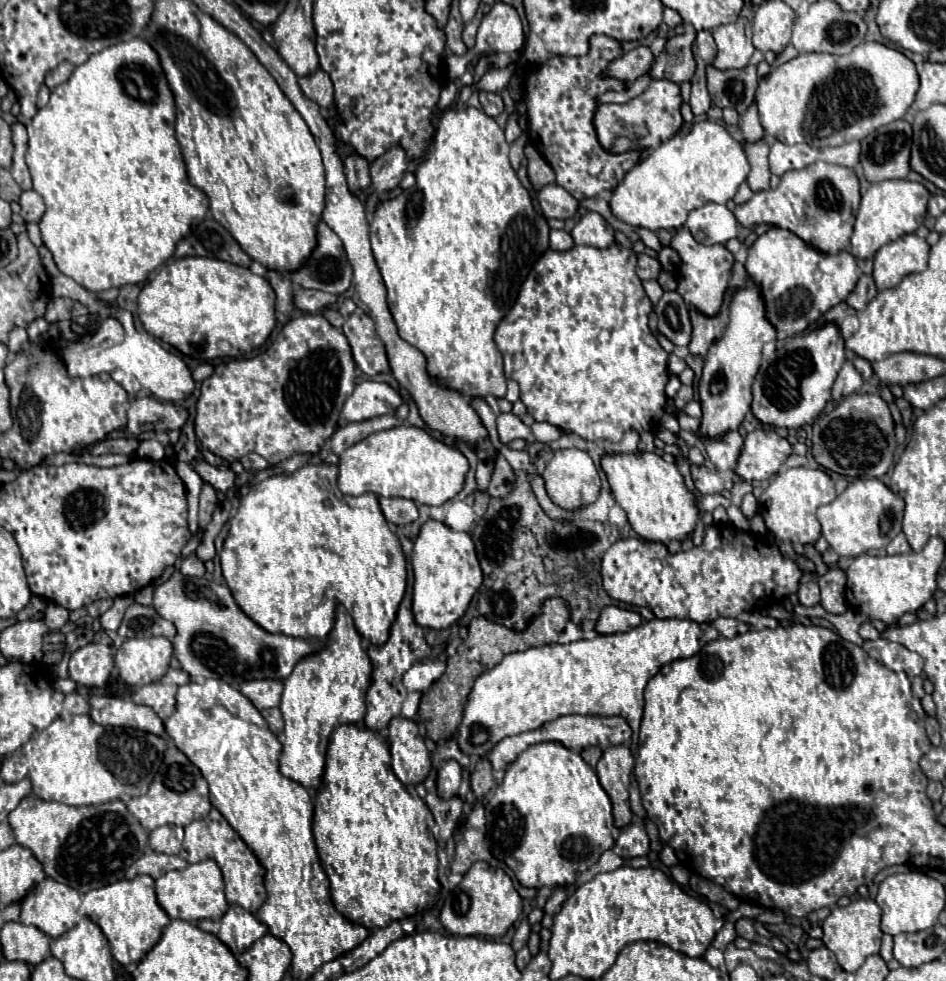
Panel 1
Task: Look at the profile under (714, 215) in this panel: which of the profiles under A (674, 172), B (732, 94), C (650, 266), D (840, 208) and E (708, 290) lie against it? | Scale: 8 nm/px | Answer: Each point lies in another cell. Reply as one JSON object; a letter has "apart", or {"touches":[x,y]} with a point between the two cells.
{"A":{"touches":[702,206]},"B":"apart","C":"apart","D":{"touches":[735,217]},"E":{"touches":[699,242]}}

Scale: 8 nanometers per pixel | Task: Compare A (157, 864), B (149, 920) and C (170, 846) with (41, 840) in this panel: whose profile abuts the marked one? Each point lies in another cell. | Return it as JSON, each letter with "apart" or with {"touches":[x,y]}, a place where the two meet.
{"A":{"touches":[134,862]},"B":{"touches":[103,886]},"C":{"touches":[147,841]}}

